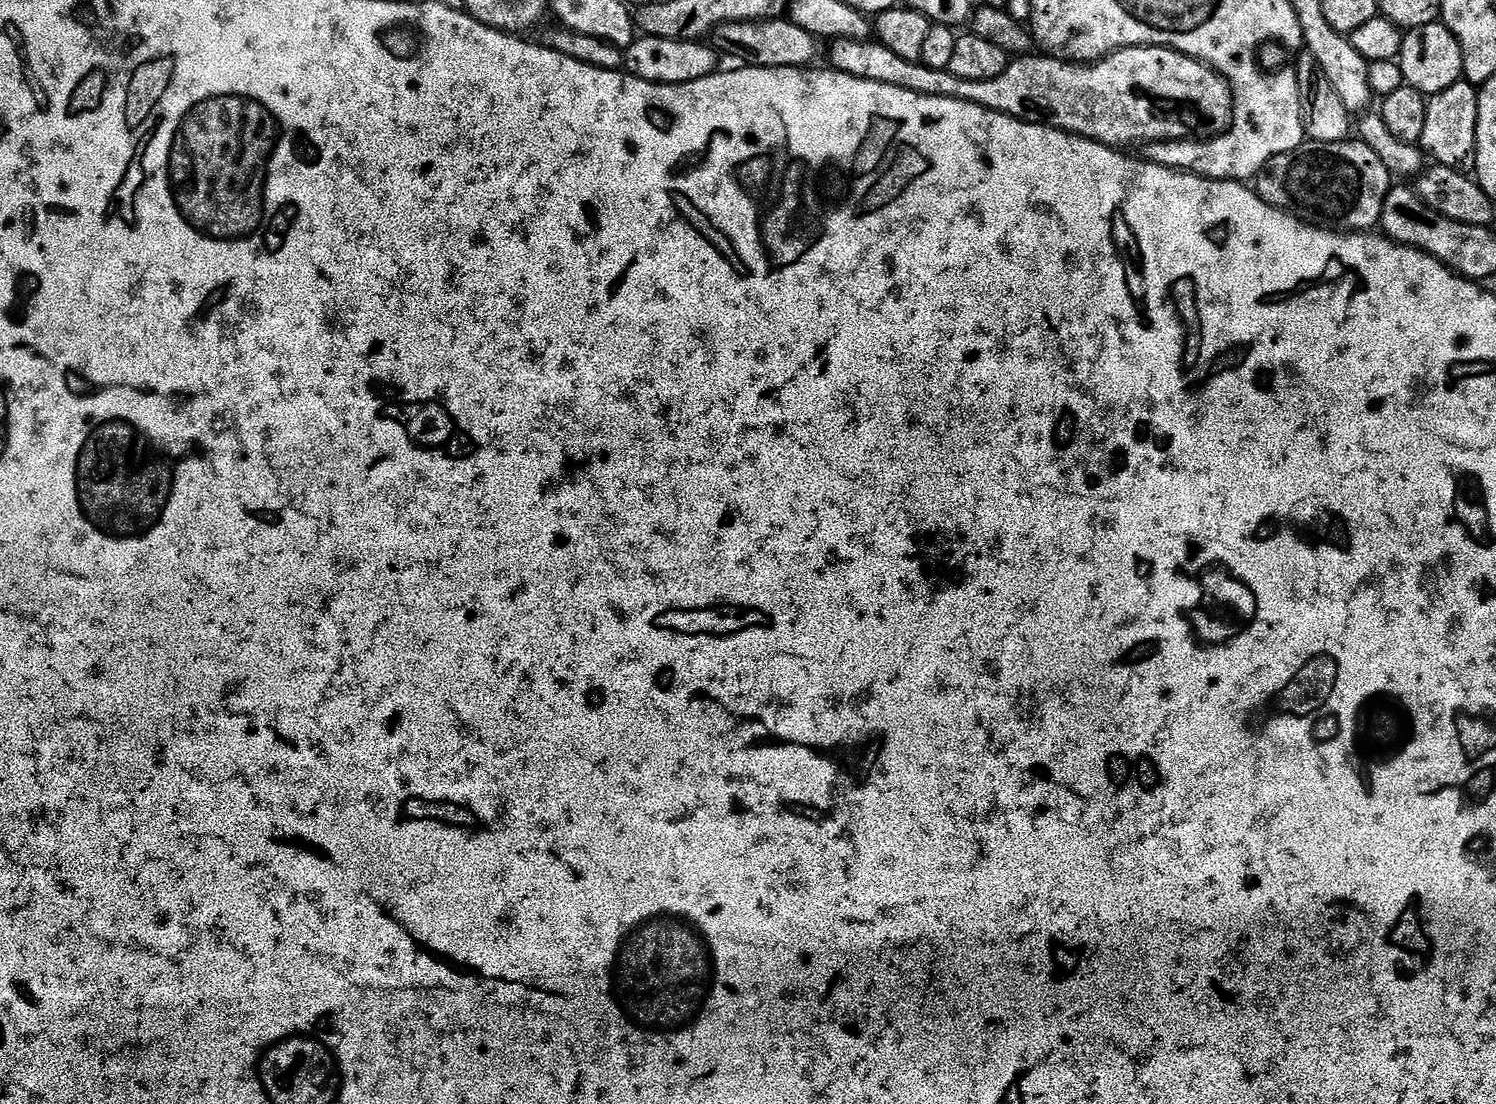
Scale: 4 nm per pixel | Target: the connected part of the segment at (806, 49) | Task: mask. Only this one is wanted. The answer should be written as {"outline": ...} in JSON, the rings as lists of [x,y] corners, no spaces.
{"outline":[[[769,18],[767,20],[743,20],[738,23],[719,24],[714,39],[715,47],[721,53],[745,56],[745,61],[762,68],[802,68],[807,69],[816,60],[817,37],[802,26],[793,24],[788,18]]]}

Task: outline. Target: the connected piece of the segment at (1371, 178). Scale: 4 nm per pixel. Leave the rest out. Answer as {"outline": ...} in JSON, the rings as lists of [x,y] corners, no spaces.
{"outline":[[[1336,138],[1325,144],[1305,142],[1292,152],[1278,154],[1266,162],[1266,166],[1254,177],[1254,190],[1270,206],[1295,210],[1296,219],[1305,224],[1315,224],[1329,230],[1347,230],[1350,232],[1366,232],[1375,229],[1380,223],[1380,215],[1388,197],[1388,191],[1394,187],[1394,178],[1382,166],[1382,158],[1370,150],[1359,138]]]}

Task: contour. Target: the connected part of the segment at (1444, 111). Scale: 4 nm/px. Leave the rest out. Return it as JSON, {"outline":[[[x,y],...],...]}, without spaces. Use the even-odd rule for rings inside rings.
{"outline":[[[1461,79],[1454,86],[1442,90],[1428,100],[1426,130],[1422,130],[1419,147],[1437,165],[1445,168],[1463,169],[1476,159],[1476,127],[1478,126],[1478,102],[1480,94],[1477,85]],[[1432,155],[1432,156],[1431,156]]]}

